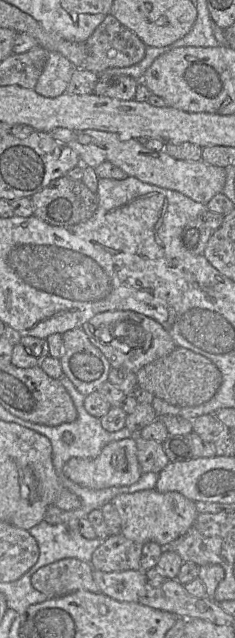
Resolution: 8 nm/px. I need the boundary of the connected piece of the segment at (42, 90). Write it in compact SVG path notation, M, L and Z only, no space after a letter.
M50 51L34 91L42 96L55 98L67 91L74 66L61 53Z

